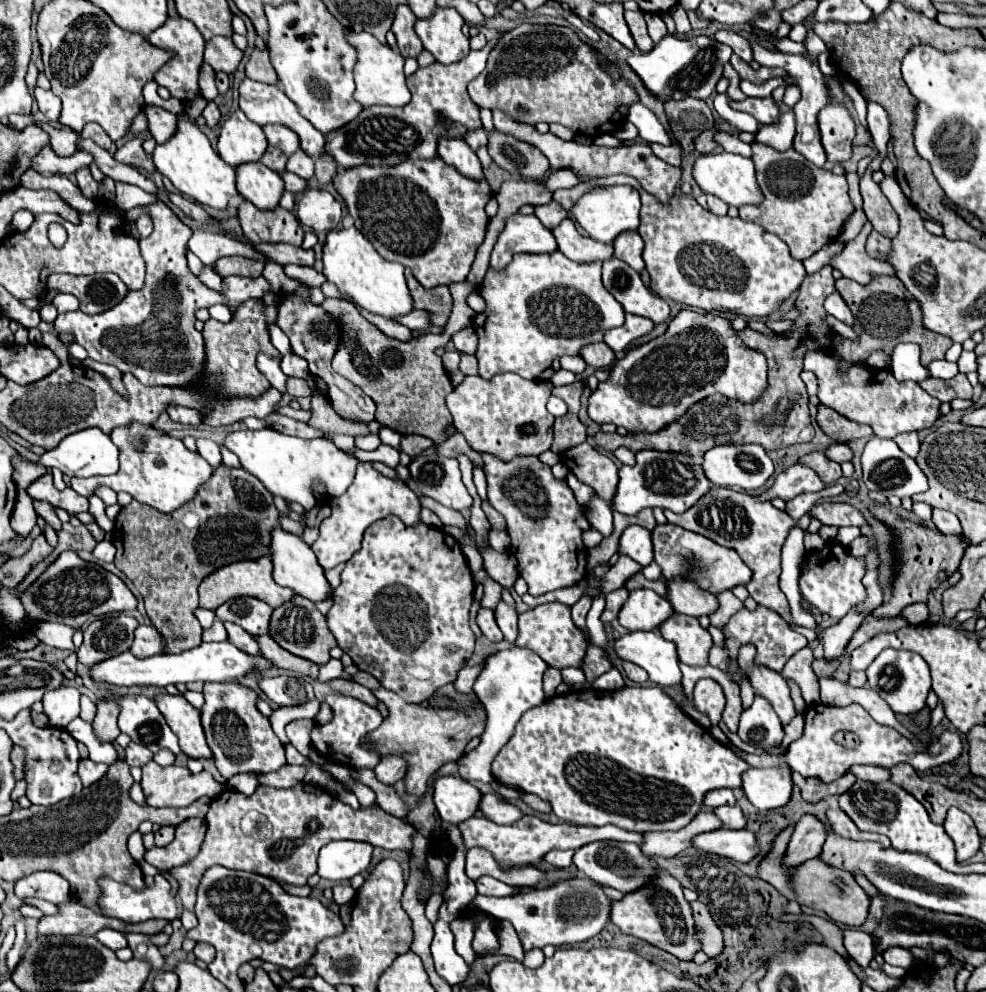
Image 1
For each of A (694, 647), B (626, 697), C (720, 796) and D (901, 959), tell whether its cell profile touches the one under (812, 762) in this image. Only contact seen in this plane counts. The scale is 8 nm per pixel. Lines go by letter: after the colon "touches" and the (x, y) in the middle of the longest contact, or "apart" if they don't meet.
A: apart
B: touches (729, 748)
C: apart
D: apart

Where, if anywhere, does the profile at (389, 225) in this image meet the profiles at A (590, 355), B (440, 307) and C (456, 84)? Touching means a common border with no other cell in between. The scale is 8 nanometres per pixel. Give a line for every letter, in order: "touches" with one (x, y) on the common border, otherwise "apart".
A: apart
B: touches (422, 284)
C: touches (387, 165)

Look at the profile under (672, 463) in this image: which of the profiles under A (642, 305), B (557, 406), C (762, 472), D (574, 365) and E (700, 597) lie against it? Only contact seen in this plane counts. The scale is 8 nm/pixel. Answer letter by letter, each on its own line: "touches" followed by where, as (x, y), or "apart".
A: apart
B: apart
C: touches (705, 474)
D: apart
E: apart

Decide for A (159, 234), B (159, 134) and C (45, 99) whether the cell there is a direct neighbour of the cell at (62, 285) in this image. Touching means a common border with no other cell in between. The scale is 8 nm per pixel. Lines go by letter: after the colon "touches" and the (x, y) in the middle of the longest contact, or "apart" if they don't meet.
A: touches (107, 309)
B: apart
C: apart

